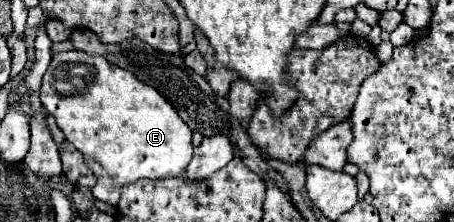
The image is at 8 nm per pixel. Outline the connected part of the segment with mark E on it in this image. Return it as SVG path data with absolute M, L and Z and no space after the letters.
M80 50L60 52L52 56L52 62L42 78L40 100L44 108L56 118L56 124L62 128L66 140L84 156L84 162L96 176L92 194L98 200L106 200L112 206L120 200L120 188L132 184L140 178L162 180L180 176L194 156L192 130L178 116L176 108L156 92L156 88L140 82L132 72L118 68L104 60L104 56L92 56Z

